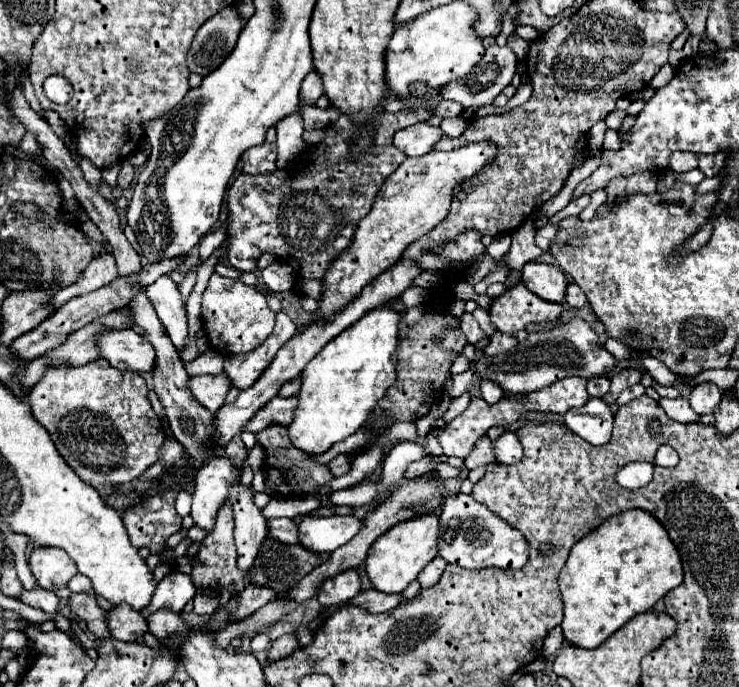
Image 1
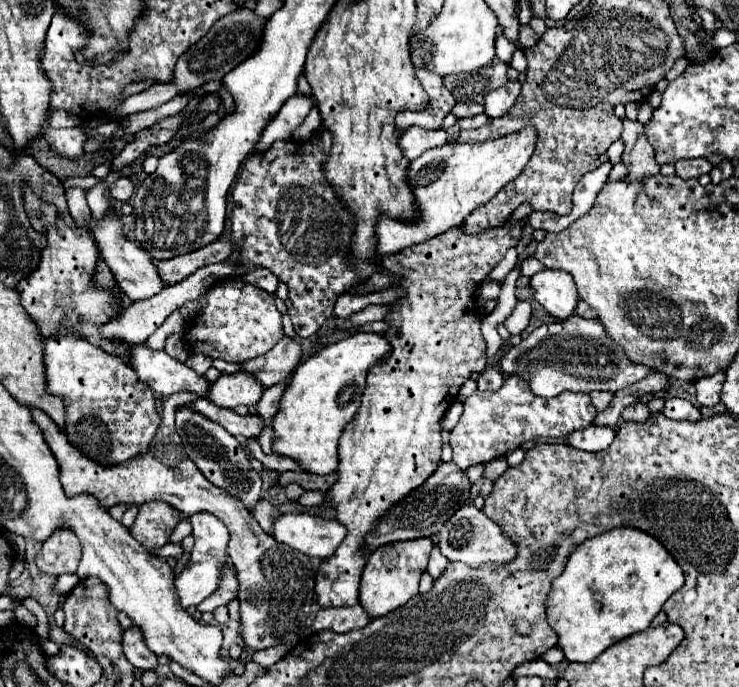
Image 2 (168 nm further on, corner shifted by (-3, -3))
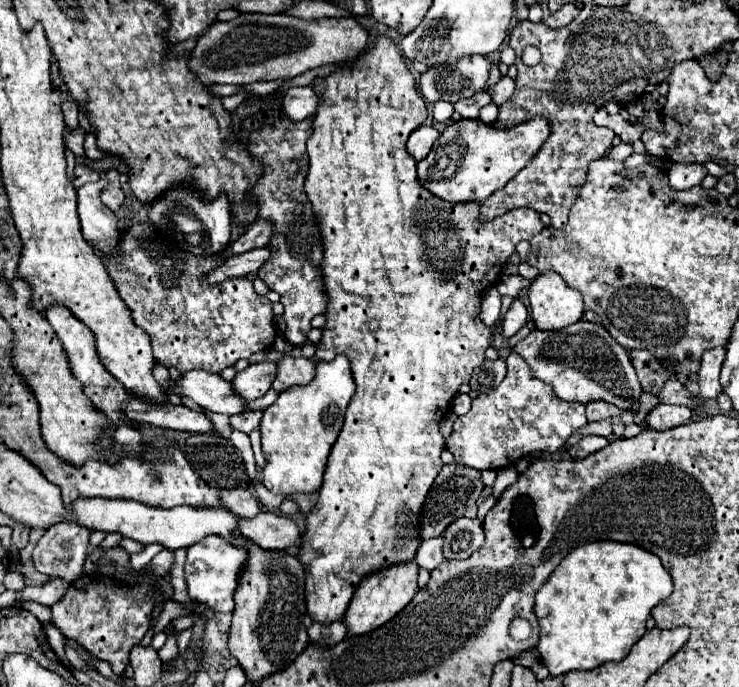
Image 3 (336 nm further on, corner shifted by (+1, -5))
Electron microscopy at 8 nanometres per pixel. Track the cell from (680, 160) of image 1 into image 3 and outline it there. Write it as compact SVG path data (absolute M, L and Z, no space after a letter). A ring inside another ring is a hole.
M672 164L668 170L670 186L674 190L686 190L700 184L706 178L708 170L704 164Z

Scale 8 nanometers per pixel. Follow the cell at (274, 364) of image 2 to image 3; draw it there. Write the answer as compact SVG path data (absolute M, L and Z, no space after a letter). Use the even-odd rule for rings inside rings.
M284 358L278 362L278 376L272 388L276 392L284 392L286 388L292 388L292 386L306 386L314 380L314 374L316 374L314 368L316 368L314 360Z

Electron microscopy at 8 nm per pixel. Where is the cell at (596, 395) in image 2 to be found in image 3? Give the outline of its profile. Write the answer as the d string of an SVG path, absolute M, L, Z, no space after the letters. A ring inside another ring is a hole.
M590 402L590 404L586 404L588 422L598 422L598 420L604 420L604 418L614 418L614 416L620 416L620 414L625 412L610 406L610 404L606 404L606 402Z

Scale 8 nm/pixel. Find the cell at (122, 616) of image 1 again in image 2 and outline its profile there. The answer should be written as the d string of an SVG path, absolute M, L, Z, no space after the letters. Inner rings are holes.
M126 628L122 636L122 646L126 658L140 670L154 670L158 666L158 656L150 654L146 648L146 642L142 638L142 632L138 628Z

